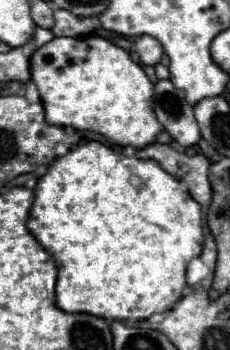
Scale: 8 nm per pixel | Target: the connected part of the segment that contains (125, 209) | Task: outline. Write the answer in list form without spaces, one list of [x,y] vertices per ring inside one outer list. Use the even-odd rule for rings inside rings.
[[[98,141],[82,143],[74,149],[70,149],[66,155],[54,159],[48,173],[44,177],[40,177],[40,181],[34,187],[34,203],[32,203],[32,211],[30,211],[28,229],[40,241],[40,245],[54,257],[54,261],[58,265],[56,305],[66,313],[88,313],[88,315],[108,319],[108,321],[126,321],[126,319],[142,321],[154,313],[170,311],[186,289],[186,267],[194,257],[198,257],[202,253],[202,243],[204,243],[200,205],[190,197],[190,193],[182,187],[182,183],[178,179],[168,175],[154,161],[136,159],[136,156],[128,157],[122,153],[120,148],[116,151],[112,147],[98,143]]]

